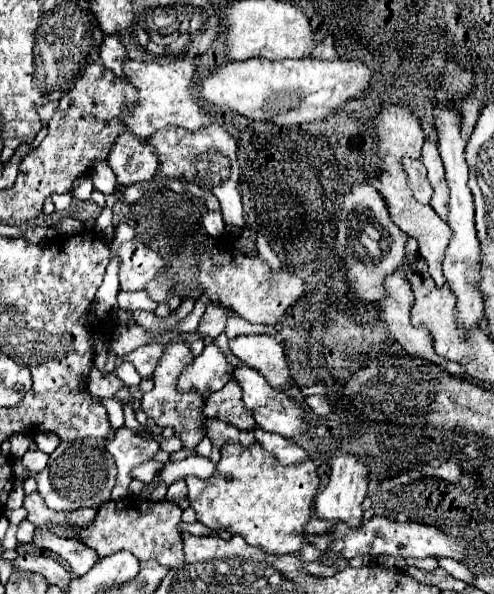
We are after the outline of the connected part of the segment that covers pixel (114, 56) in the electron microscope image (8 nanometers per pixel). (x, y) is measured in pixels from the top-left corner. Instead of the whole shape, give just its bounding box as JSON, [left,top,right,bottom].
[99,34,129,76]

